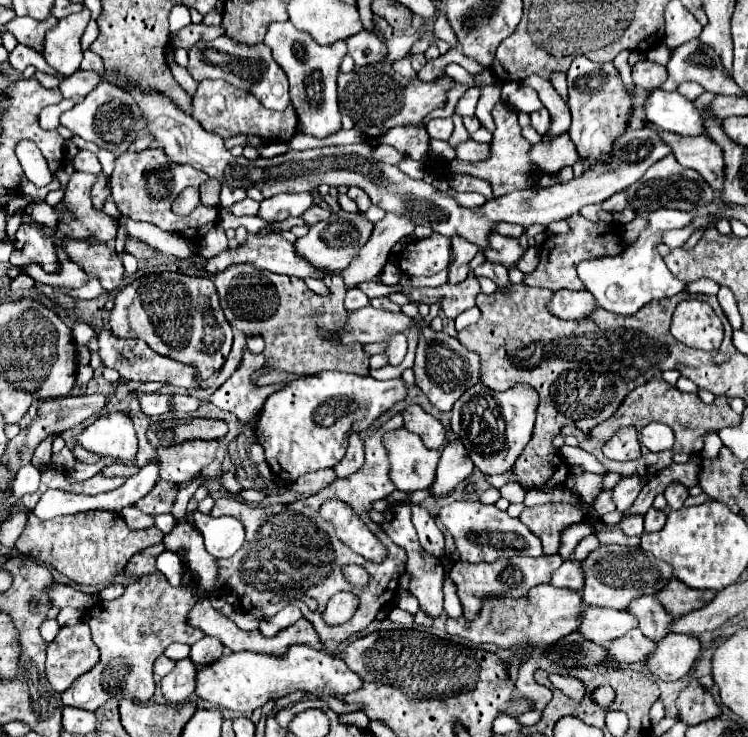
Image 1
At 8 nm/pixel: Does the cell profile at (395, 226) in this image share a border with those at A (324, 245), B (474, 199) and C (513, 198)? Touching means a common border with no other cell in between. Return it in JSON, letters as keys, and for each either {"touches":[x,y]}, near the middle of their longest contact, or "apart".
{"A":{"touches":[360,249]},"B":"apart","C":{"touches":[403,216]}}

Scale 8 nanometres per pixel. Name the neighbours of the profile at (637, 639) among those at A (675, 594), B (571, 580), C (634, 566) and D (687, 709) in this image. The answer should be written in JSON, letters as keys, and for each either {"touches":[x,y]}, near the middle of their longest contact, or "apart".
{"A":"apart","B":"apart","C":"apart","D":"apart"}

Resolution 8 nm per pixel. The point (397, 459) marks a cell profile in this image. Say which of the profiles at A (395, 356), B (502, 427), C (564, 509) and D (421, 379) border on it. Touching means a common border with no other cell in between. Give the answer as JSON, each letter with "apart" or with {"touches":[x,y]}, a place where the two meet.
{"A":"apart","B":"apart","C":"apart","D":"apart"}

